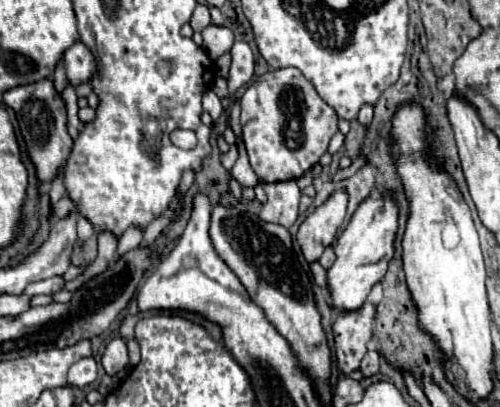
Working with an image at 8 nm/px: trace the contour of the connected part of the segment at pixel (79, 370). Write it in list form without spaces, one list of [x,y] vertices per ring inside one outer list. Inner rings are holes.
[[[84,357],[76,361],[68,371],[68,385],[86,387],[96,379],[96,361],[92,357]]]

